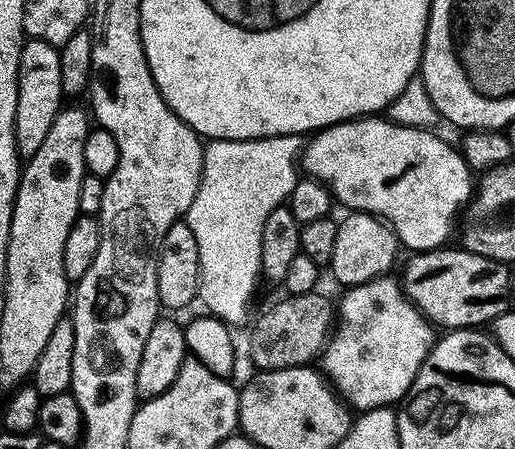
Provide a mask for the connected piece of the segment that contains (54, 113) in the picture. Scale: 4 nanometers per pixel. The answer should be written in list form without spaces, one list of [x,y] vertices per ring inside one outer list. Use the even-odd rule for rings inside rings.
[[[29,41],[20,52],[20,99],[16,113],[16,148],[27,160],[42,148],[54,120],[59,116],[66,95],[63,90],[61,51],[45,42]]]

